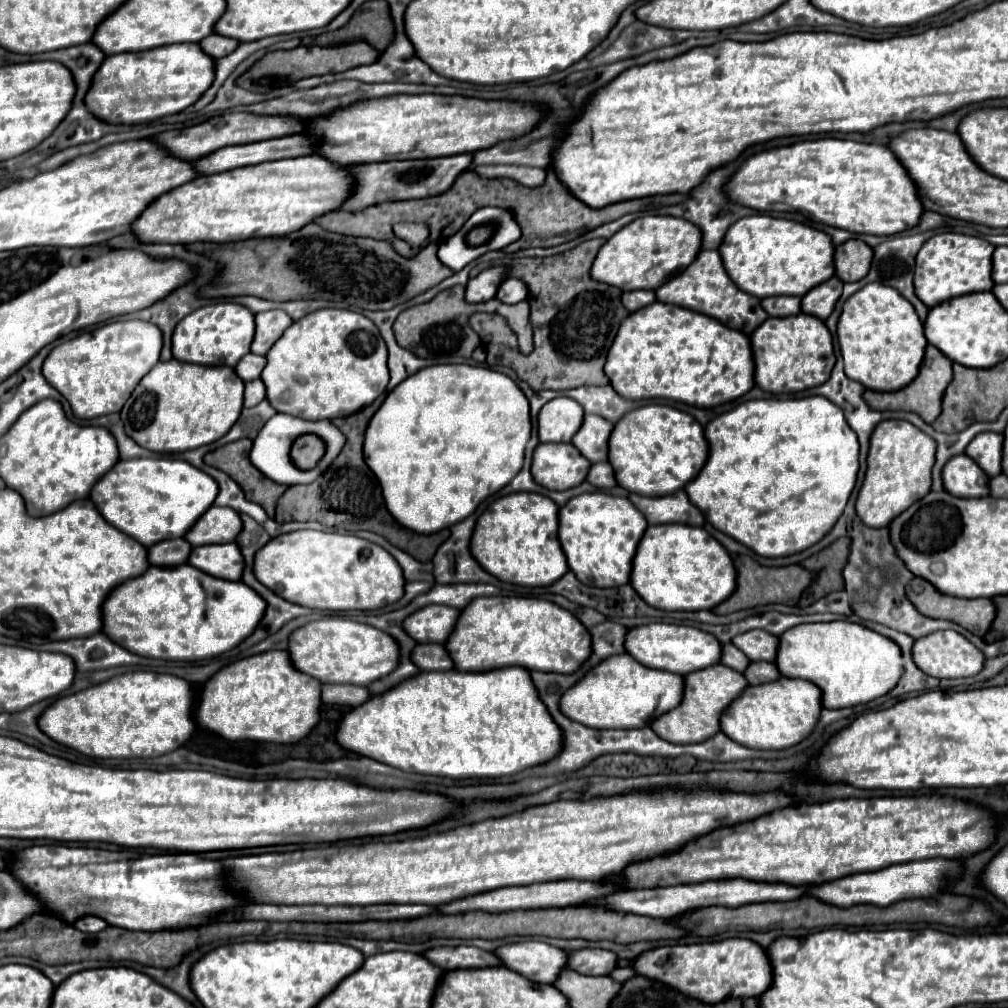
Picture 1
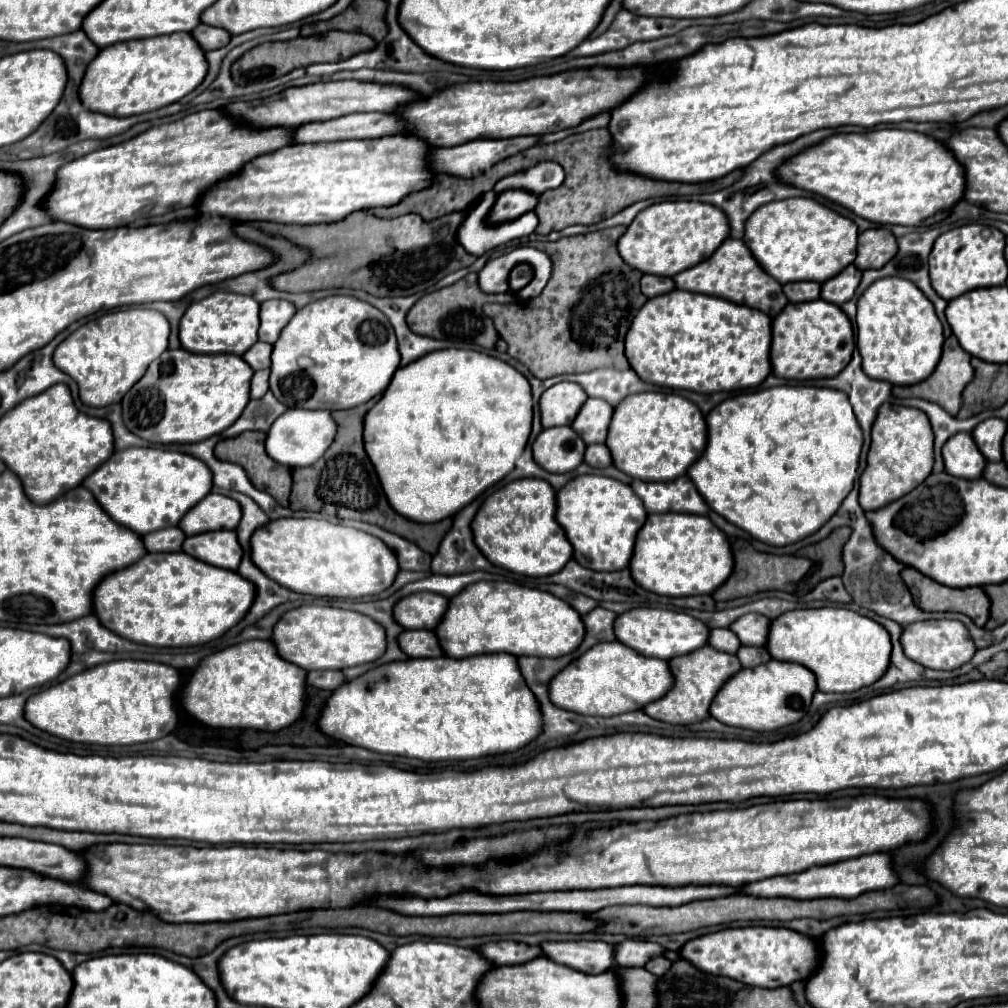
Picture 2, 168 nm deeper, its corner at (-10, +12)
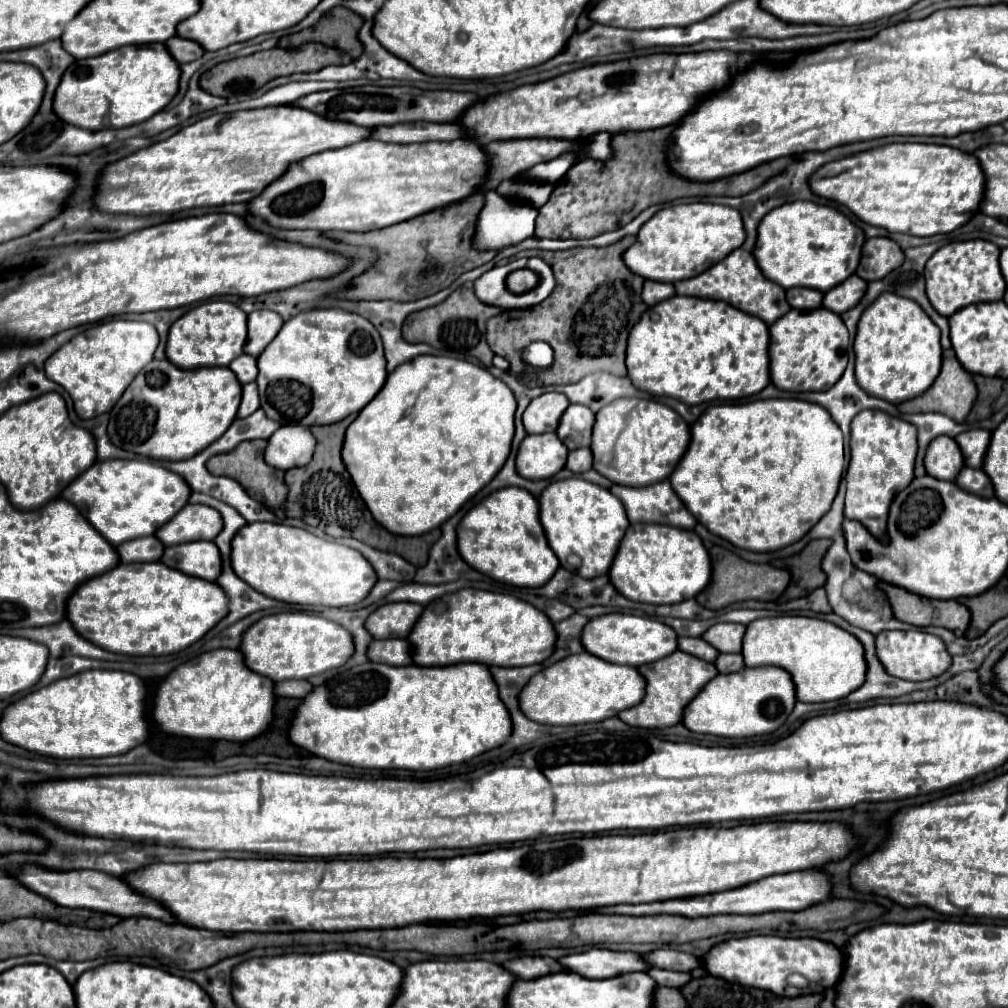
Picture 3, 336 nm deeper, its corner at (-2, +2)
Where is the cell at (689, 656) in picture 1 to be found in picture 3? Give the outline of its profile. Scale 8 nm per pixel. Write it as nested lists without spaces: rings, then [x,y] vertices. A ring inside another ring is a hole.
[[[603,614],[591,618],[583,632],[581,644],[585,652],[607,660],[611,664],[627,664],[627,666],[641,666],[647,662],[661,660],[677,650],[677,634],[667,624],[661,624],[653,618],[633,616],[633,614]]]

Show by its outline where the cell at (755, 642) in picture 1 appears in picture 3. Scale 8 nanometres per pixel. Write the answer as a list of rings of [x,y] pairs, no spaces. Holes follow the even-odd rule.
[[[713,624],[707,632],[703,632],[703,640],[711,644],[717,652],[741,652],[743,646],[743,634],[745,626],[741,624]]]

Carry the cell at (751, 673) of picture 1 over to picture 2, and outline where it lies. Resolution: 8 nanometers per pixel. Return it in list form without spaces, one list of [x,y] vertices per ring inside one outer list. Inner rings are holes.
[[[741,646],[737,652],[737,658],[741,660],[743,668],[755,668],[761,664],[767,664],[771,660],[771,654],[767,648],[755,648],[755,646]]]

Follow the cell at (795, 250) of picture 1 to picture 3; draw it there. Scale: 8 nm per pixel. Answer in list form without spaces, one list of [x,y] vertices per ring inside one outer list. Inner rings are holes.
[[[795,200],[793,204],[785,204],[785,208],[777,208],[777,212],[769,212],[769,216],[761,220],[753,254],[763,274],[779,286],[807,286],[827,292],[855,274],[863,244],[865,232],[843,212],[827,204]]]

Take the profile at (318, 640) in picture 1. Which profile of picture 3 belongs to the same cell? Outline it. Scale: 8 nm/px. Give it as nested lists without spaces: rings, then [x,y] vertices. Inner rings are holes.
[[[283,612],[263,616],[251,628],[247,628],[241,636],[239,652],[243,654],[249,670],[279,682],[291,678],[309,678],[343,666],[349,660],[349,652],[353,652],[353,638],[349,632],[345,632],[345,628],[327,618],[303,612]]]

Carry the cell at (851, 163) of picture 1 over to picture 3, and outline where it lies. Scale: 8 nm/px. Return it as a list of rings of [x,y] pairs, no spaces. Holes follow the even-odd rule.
[[[889,144],[859,152],[855,156],[825,164],[811,176],[809,184],[815,194],[847,206],[867,224],[913,236],[949,234],[961,228],[979,212],[979,206],[985,198],[985,174],[979,166],[979,160],[973,154],[939,144]]]

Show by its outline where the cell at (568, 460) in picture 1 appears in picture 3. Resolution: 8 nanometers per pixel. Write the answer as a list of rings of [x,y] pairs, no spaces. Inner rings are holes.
[[[557,434],[525,436],[517,452],[517,472],[529,480],[543,480],[557,474],[567,460],[569,450]]]

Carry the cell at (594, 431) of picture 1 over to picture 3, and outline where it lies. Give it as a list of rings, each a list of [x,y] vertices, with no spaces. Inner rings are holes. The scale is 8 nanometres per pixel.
[[[569,404],[569,408],[565,410],[565,414],[559,420],[559,428],[557,428],[557,436],[565,442],[565,446],[569,450],[577,450],[577,448],[585,448],[591,444],[591,430],[595,424],[595,414],[581,404]]]

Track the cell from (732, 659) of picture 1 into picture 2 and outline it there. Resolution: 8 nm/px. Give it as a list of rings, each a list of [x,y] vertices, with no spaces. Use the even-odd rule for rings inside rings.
[[[715,628],[715,630],[711,630],[709,646],[717,648],[717,650],[721,650],[721,652],[737,654],[741,642],[739,642],[737,634],[733,634],[733,630],[729,630],[729,628]]]

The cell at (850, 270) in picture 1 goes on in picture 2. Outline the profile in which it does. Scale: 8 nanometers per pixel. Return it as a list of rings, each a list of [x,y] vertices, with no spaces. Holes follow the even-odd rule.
[[[871,228],[859,234],[857,238],[857,258],[855,266],[859,270],[869,270],[869,268],[881,268],[885,262],[893,258],[897,252],[897,242],[895,236],[885,230],[885,228]]]

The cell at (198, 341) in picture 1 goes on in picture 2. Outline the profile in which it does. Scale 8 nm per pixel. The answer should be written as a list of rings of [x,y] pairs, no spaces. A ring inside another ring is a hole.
[[[213,292],[211,296],[193,302],[181,318],[179,340],[181,346],[195,354],[245,354],[257,342],[259,330],[259,302],[249,296],[233,292]]]

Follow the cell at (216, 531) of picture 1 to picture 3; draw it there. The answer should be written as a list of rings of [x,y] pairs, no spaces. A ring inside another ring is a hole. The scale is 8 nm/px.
[[[187,504],[177,516],[165,522],[155,536],[165,546],[173,546],[193,540],[213,540],[217,532],[221,532],[221,516],[217,510],[203,504]]]

